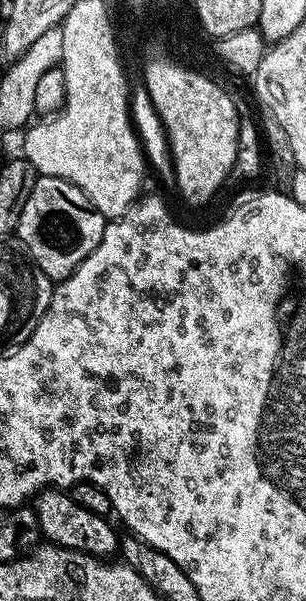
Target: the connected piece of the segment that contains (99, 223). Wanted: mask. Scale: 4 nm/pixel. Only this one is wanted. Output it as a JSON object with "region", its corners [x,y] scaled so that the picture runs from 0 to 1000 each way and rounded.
{"region":[[[127,293],[105,311],[105,324],[92,324],[92,338],[78,338],[52,394],[72,399],[69,413],[95,421],[118,444],[186,471],[235,458],[235,451],[314,418],[350,366],[337,354],[301,344],[288,324],[275,324],[261,311],[209,298]]]}

